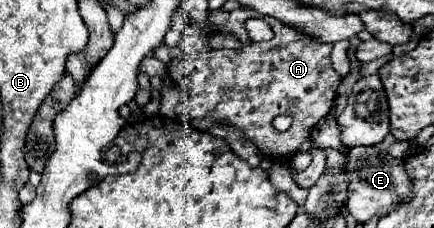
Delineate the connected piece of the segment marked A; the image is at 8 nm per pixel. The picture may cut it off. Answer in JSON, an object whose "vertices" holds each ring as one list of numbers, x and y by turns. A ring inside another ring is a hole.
{"vertices":[[268,17,264,19,274,31,274,39,264,41,264,43,244,41,242,51,212,51,212,47,208,47,208,39,204,39,200,31,196,31,194,27,186,27,178,45,182,51,182,59,170,63,170,75,188,93,186,107,188,107,190,119,214,117,230,127,238,127,246,133,250,141,258,145,264,157,276,159,276,157,294,155,298,147,310,137,312,127,332,111,336,89,342,79,332,67,330,43,320,43,318,39,312,39,292,27,284,27,282,23,276,23,276,19,268,19],[282,113,288,113,294,117,292,127,284,133,272,127,272,119]]}

